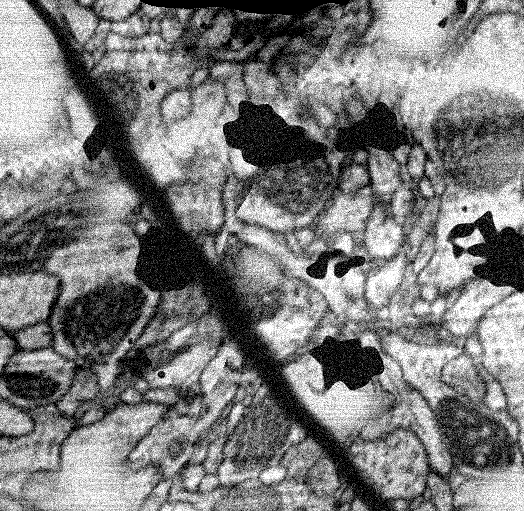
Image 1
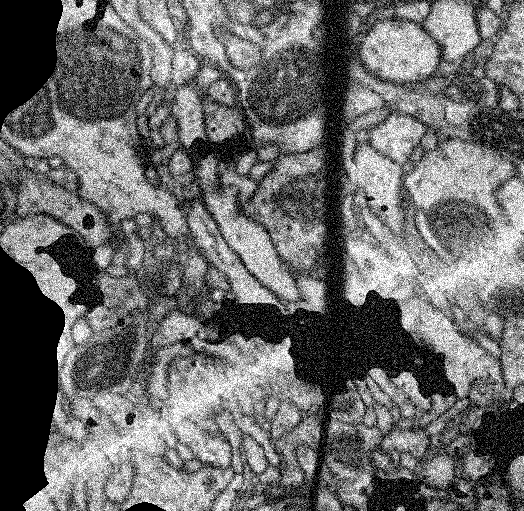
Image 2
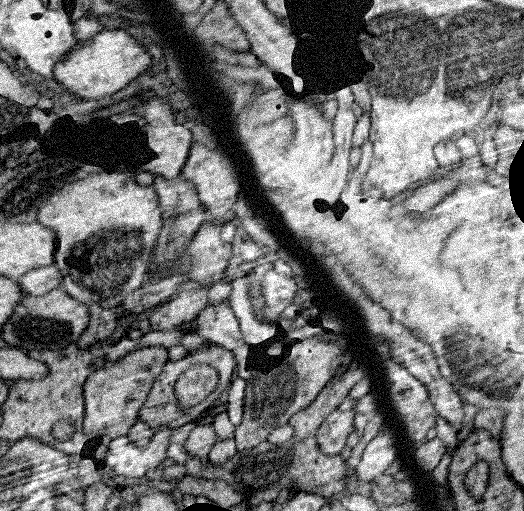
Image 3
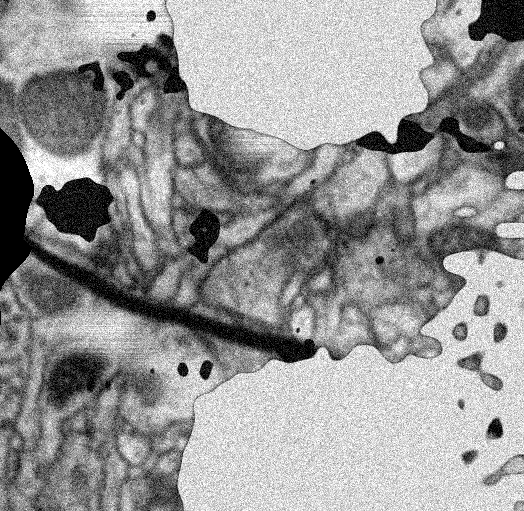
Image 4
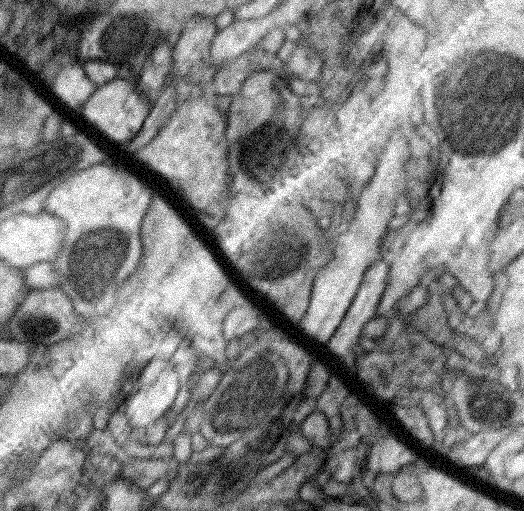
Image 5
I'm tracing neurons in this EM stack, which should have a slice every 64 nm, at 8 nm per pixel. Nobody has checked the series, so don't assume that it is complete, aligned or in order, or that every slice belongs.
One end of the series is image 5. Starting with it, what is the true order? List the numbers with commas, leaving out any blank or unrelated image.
5, 2, 1, 3, 4

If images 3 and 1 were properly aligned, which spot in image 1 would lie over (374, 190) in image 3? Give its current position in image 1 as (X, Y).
(436, 277)

